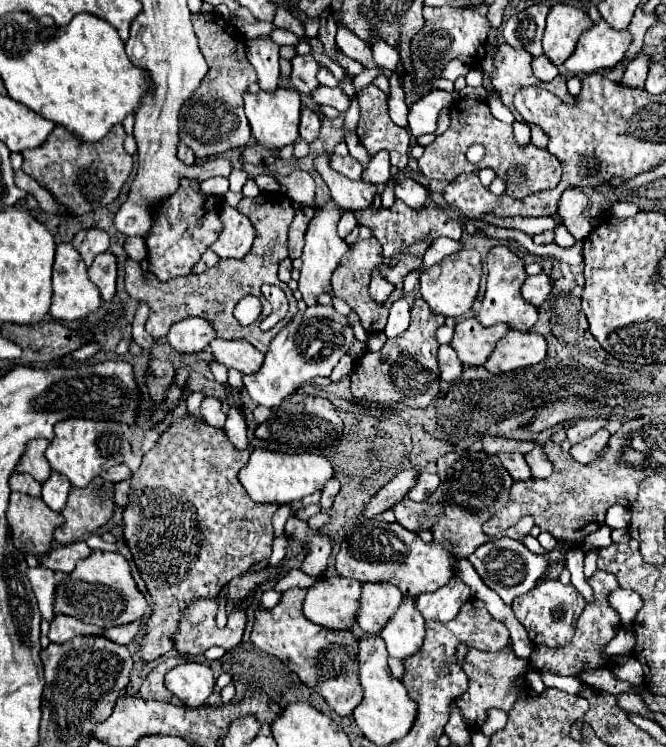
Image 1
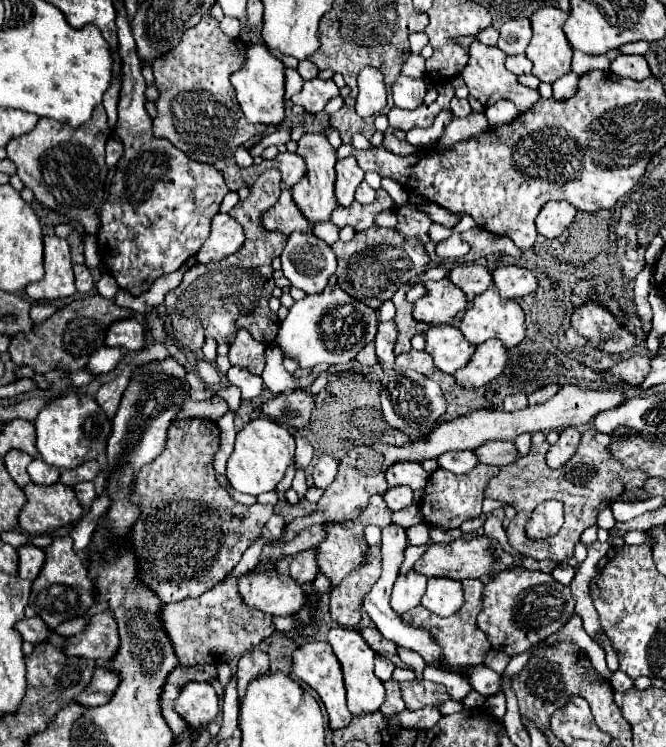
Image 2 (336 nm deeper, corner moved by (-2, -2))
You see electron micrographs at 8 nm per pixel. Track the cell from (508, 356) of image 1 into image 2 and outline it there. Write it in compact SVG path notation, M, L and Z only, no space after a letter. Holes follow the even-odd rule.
M488 339L486 343L476 345L472 359L466 367L454 373L454 379L464 389L482 387L502 373L506 361L508 357L502 343L498 339Z

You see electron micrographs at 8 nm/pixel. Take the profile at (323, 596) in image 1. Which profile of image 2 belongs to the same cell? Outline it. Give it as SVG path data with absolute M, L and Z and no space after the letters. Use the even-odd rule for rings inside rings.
M252 571L240 577L238 591L248 607L270 615L292 615L306 601L302 587L278 571Z

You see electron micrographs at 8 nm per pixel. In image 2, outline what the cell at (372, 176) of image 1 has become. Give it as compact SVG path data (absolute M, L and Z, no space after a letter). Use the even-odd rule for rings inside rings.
M352 155L338 159L336 163L336 199L340 207L348 207L354 201L354 191L364 179L364 171L358 167Z

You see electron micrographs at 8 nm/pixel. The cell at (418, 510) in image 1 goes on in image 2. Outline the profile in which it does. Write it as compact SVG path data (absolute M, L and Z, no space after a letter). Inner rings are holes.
M390 487L382 497L392 511L400 511L414 503L414 495L410 487Z

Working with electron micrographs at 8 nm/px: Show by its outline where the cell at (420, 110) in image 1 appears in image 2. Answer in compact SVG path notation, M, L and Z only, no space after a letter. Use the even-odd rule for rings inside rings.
M400 75L392 85L392 99L394 99L394 105L398 105L400 109L418 107L424 101L424 95L426 95L424 79L410 79Z

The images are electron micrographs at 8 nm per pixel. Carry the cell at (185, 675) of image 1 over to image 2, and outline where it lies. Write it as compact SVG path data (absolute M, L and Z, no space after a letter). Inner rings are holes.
M186 683L180 697L174 701L174 711L188 723L188 727L198 729L218 715L218 695L210 683Z

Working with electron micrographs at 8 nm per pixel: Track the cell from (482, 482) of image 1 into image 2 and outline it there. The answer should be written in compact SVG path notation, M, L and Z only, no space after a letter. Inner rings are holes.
M476 465L470 473L454 475L444 469L436 469L426 485L426 495L420 503L420 511L424 515L424 523L428 525L440 525L442 529L456 529L466 519L478 517L482 513L482 501L484 501L484 489L488 487L488 481L492 475L498 473L498 467L494 465Z

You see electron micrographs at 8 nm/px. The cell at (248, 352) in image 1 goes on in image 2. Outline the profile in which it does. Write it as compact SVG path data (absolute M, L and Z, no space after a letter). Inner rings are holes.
M238 329L236 339L230 345L228 359L232 365L246 367L254 375L260 375L264 369L264 351L266 351L264 343L256 341L246 329Z

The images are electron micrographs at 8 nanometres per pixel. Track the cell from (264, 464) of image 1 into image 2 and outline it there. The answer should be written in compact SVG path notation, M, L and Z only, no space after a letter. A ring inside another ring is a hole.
M258 417L246 423L236 433L234 450L226 465L226 477L236 491L248 493L248 495L260 495L264 491L276 489L276 485L282 481L292 459L294 459L292 435L282 425L274 423L272 419Z

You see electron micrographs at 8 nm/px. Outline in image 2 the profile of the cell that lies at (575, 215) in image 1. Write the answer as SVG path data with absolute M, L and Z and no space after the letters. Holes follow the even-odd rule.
M550 201L540 209L536 217L536 231L546 239L556 239L572 223L574 215L576 215L576 209L572 209L570 203Z

